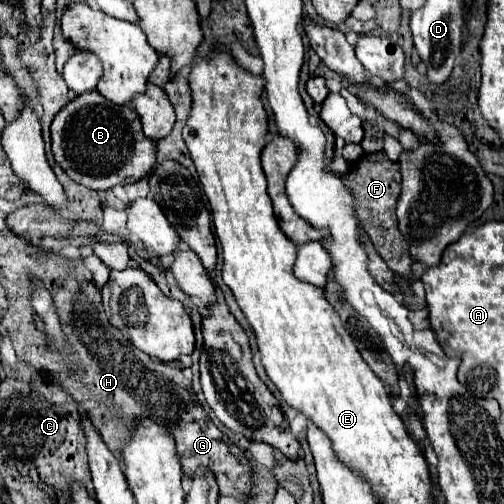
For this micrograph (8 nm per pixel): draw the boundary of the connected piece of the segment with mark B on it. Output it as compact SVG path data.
M97 90L71 100L51 122L53 156L65 174L91 190L109 190L117 184L133 184L155 166L155 140L143 136L141 120L131 106L117 106Z

